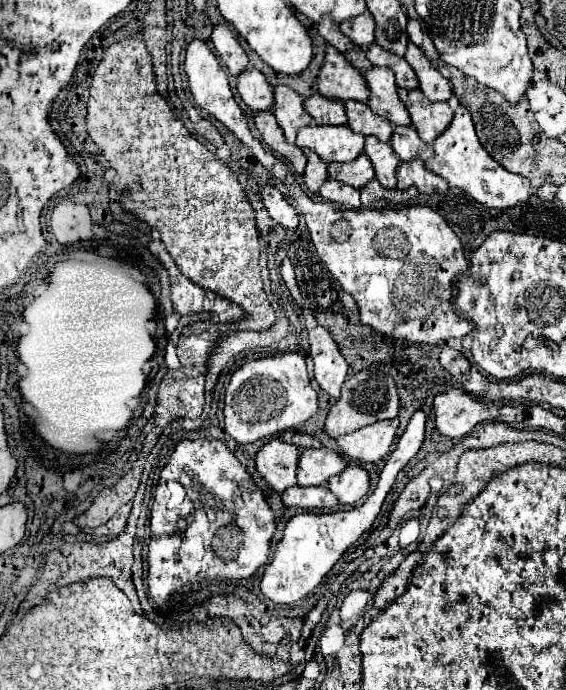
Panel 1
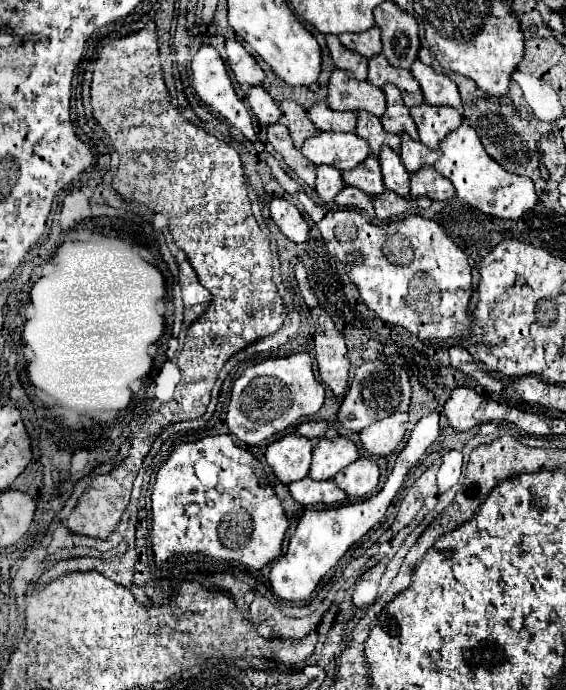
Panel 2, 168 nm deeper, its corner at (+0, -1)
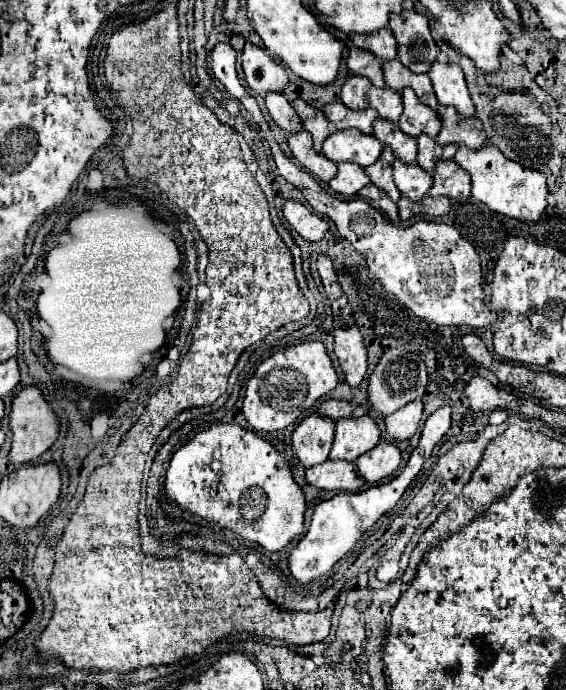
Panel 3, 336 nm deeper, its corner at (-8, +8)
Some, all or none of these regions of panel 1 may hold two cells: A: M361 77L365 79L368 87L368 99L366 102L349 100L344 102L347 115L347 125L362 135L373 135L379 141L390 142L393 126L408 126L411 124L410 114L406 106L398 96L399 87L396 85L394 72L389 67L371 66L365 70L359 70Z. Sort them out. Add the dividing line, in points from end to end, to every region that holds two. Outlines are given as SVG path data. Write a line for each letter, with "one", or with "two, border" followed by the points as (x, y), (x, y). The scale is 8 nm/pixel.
A: two, border (365, 102), (373, 112), (393, 125)

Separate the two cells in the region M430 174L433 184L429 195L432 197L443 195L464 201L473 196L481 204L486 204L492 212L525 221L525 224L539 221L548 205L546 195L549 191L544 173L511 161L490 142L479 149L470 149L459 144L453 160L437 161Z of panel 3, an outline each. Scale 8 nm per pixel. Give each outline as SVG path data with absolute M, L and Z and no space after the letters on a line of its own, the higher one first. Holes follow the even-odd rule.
M490 142L479 149L459 144L453 160L471 177L471 196L486 204L492 212L525 221L525 224L535 224L543 216L549 191L547 179L541 171L511 161Z
M454 160L437 161L430 172L433 184L429 189L432 197L446 196L453 200L469 199L471 196L471 177Z

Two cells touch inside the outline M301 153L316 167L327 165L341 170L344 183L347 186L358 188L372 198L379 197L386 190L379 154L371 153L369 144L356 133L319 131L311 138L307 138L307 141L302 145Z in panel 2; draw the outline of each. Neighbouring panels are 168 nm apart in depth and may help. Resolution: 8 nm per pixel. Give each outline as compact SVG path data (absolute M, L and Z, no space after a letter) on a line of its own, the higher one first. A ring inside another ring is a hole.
M319 131L307 138L302 155L318 166L327 165L341 171L356 169L371 154L370 146L356 133Z
M371 153L356 169L342 171L342 177L347 186L358 188L372 198L379 197L386 190L379 154Z

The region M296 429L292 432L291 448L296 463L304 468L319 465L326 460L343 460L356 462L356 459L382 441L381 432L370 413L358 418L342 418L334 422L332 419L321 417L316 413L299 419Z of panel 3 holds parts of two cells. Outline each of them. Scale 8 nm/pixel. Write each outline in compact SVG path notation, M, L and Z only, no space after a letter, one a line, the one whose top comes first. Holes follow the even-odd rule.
M316 413L299 419L292 432L291 448L296 463L304 468L328 460L334 440L335 422Z
M370 413L358 418L339 419L335 422L334 440L328 460L356 462L360 455L370 451L382 441L378 428Z

